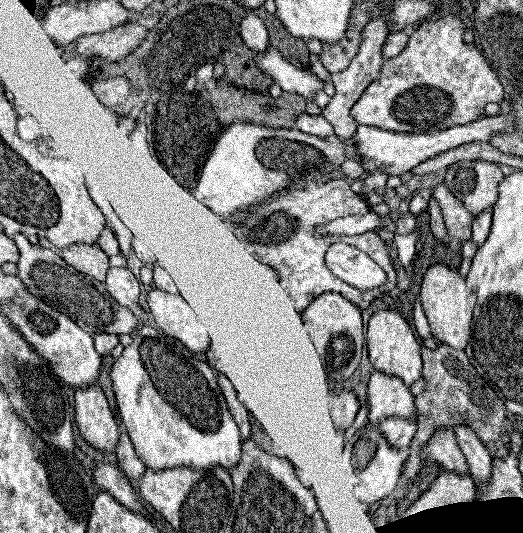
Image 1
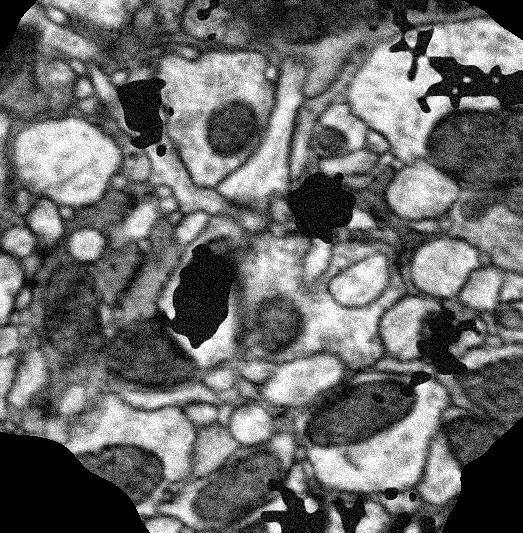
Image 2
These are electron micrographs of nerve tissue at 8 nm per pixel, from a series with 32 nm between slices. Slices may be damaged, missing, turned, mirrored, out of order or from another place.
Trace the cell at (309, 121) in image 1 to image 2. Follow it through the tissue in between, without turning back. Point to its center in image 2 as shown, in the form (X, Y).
(193, 223)

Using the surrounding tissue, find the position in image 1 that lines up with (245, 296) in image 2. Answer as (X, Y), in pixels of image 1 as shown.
(281, 195)

